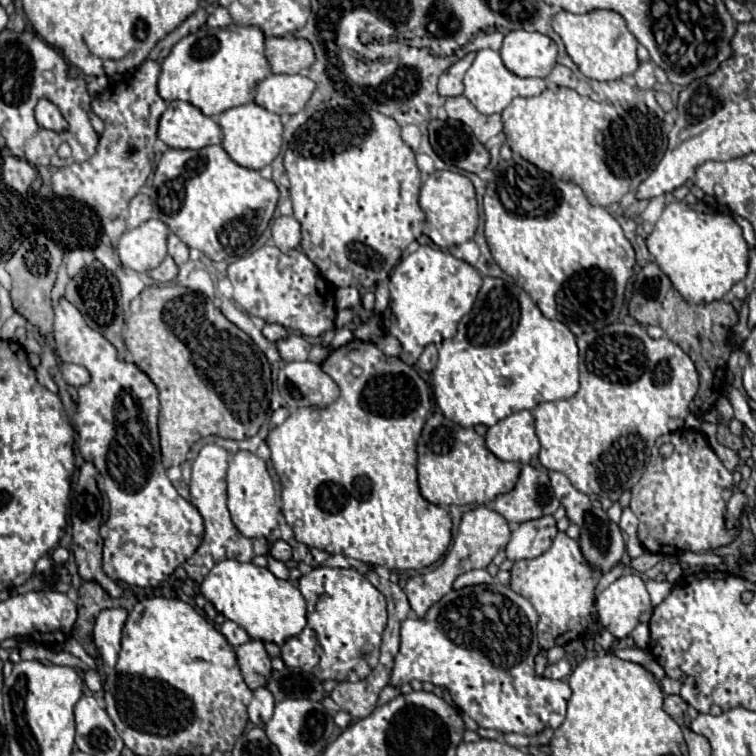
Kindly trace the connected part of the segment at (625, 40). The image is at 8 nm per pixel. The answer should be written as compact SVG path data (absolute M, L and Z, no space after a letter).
M560 11L552 19L552 29L562 37L566 53L578 65L578 69L594 81L616 81L626 75L634 75L638 67L636 37L626 29L624 19L614 11L590 11L586 15L574 15Z

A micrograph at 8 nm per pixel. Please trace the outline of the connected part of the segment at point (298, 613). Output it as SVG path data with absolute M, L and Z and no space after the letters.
M234 559L220 561L204 577L200 591L202 591L204 599L216 607L218 613L222 613L226 619L238 623L240 627L244 627L252 639L272 641L276 645L282 645L288 637L298 635L306 627L306 601L304 601L304 597L290 581L282 581L282 579L274 577L266 567L256 567L254 563L240 563Z

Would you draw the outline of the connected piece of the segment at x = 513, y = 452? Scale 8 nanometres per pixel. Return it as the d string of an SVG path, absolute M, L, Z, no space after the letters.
M518 411L492 425L486 433L486 447L502 461L530 463L540 451L532 413Z

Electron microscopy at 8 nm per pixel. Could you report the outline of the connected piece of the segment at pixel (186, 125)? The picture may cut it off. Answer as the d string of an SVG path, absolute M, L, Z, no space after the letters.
M172 101L160 117L158 139L172 149L202 149L220 145L222 131L214 119L202 115L194 105Z

